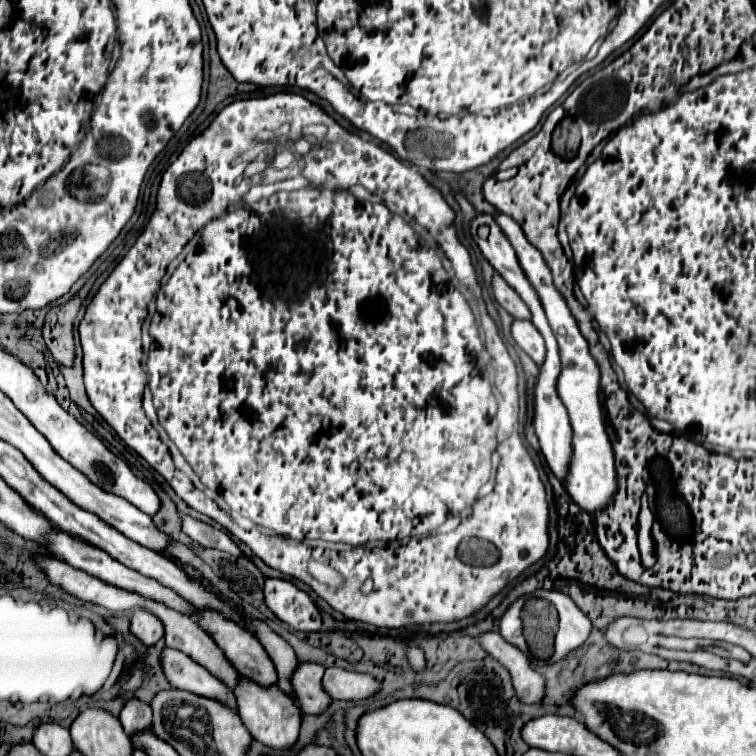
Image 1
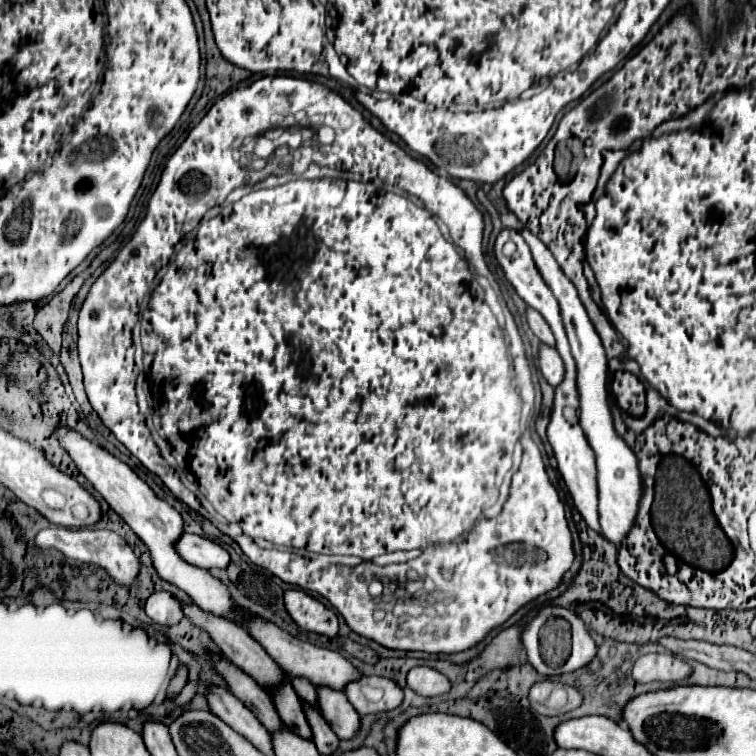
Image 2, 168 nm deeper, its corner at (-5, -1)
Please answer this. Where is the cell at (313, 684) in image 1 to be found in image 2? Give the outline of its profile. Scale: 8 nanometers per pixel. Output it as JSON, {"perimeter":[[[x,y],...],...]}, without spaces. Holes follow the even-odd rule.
{"perimeter":[[[320,687],[318,695],[320,695],[322,717],[328,721],[332,731],[340,739],[354,739],[360,731],[362,721],[360,721],[360,715],[356,713],[356,709],[352,707],[352,703],[348,701],[348,697],[344,697],[344,693],[328,689],[328,687]]]}

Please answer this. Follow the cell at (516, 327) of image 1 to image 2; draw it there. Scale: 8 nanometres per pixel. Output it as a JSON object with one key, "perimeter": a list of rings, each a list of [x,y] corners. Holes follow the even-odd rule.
{"perimeter":[[[548,345],[540,347],[540,371],[552,387],[560,385],[560,381],[564,379],[564,363],[556,349],[552,349]]]}

